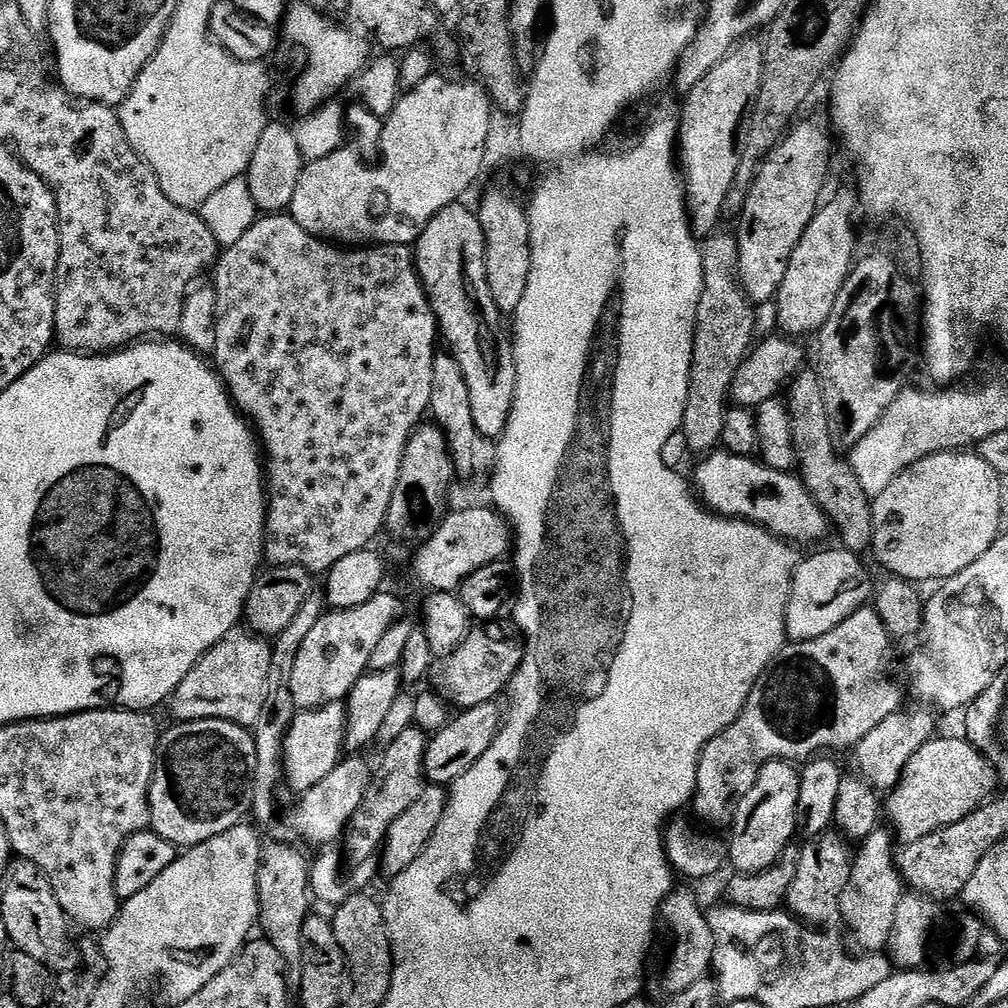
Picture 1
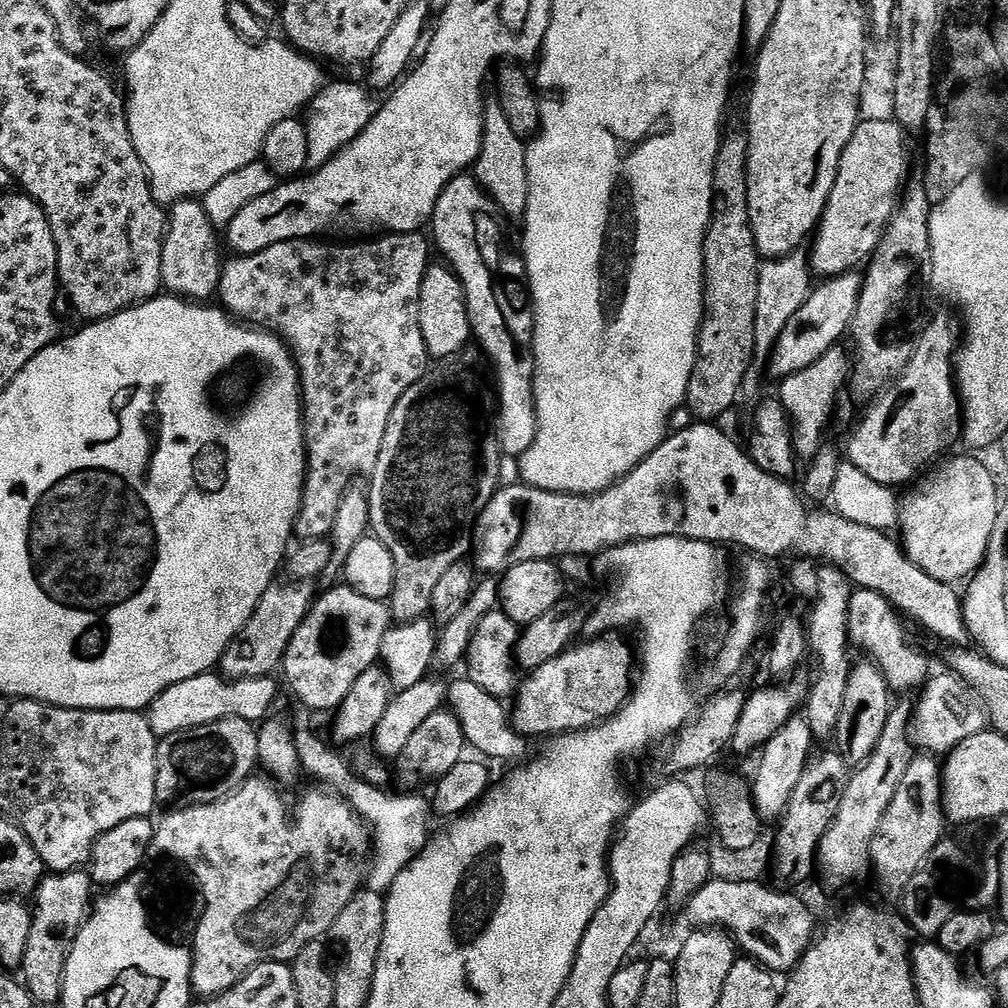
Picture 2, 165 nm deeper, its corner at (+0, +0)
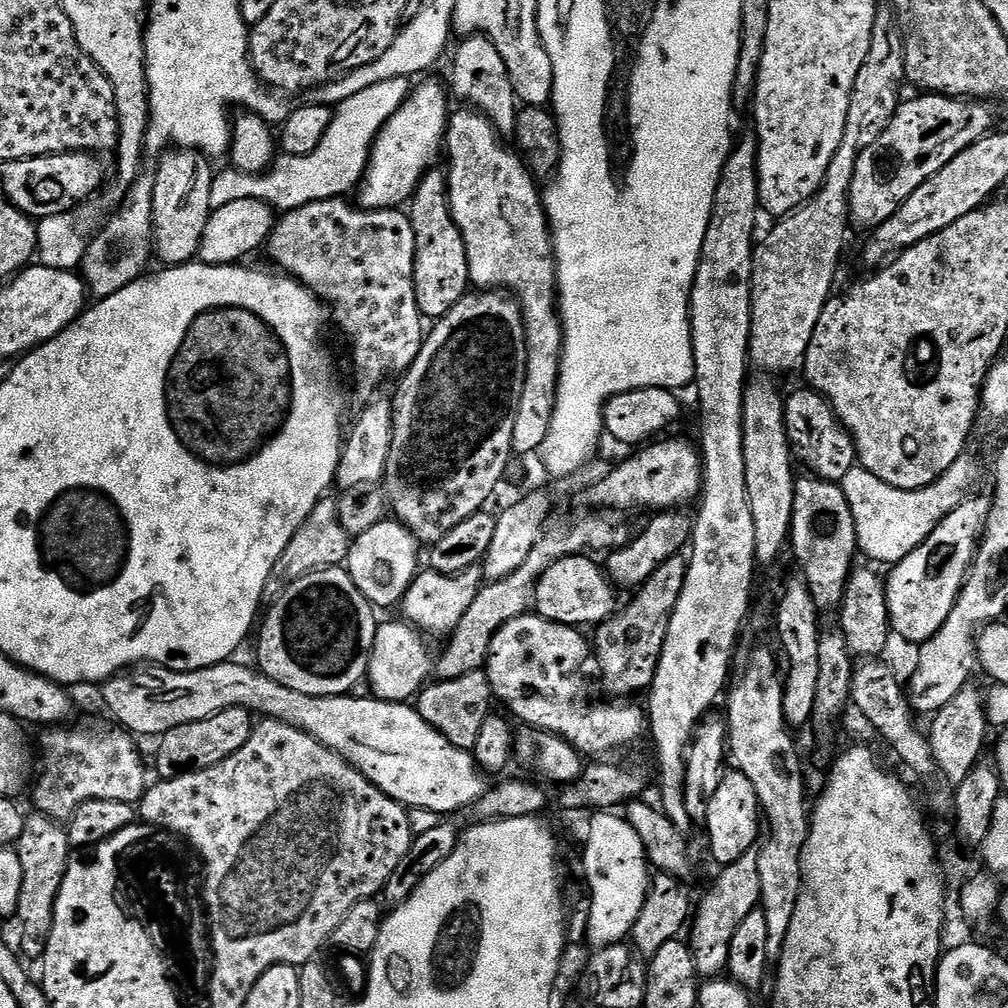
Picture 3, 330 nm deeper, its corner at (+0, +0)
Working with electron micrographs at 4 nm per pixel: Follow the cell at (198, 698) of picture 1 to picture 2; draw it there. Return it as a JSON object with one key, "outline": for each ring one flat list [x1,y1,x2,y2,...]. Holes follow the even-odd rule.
{"outline":[[273,582,262,594,256,613,248,619,248,625,229,644,224,652,222,672,230,680,249,680,255,676,272,676,281,667,286,650,309,608,314,603,312,584,308,582]]}

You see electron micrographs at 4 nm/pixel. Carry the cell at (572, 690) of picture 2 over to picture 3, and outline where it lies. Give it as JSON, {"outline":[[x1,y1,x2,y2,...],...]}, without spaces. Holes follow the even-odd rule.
{"outline":[[683,555,670,558,650,574,645,584,641,584,636,596,628,605,621,607,616,615,605,620,595,629,594,658,600,662,600,680,612,698,632,698,635,692,651,689,652,680,656,677,658,664,662,658,662,646,666,646,666,632,670,630,670,618,674,608,678,606,678,598,682,598,682,590,688,573,688,562]]}

